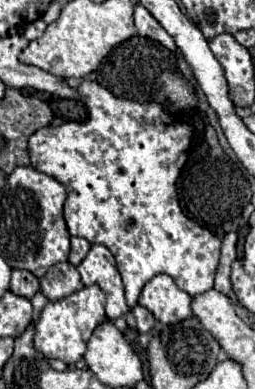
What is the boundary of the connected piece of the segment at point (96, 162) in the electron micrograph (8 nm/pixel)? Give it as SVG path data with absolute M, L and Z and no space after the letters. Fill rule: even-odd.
M84 79L78 85L78 93L82 93L82 103L88 109L86 121L68 121L58 127L48 125L28 137L30 167L58 179L66 187L68 197L64 213L70 235L84 237L88 243L100 243L112 251L116 269L124 281L128 307L138 303L138 295L146 281L160 273L170 275L190 297L210 291L218 269L222 239L182 213L176 191L176 179L188 161L194 125L184 121L180 113L170 113L168 101L138 103L132 99L120 99L96 81Z

